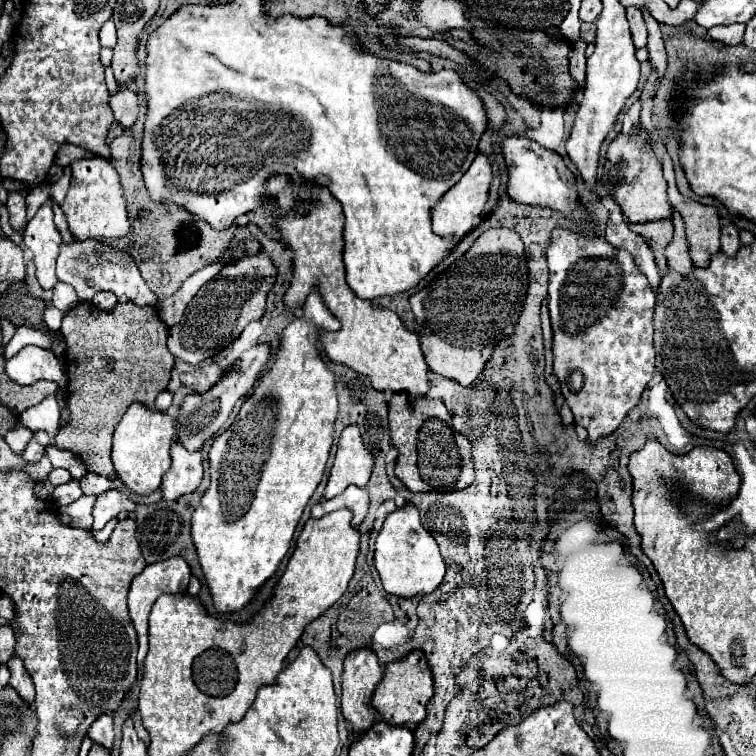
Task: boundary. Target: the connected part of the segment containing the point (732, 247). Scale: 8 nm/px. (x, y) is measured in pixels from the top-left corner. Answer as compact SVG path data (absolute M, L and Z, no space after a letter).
M724 225L722 227L722 235L720 235L720 243L722 243L722 251L730 257L736 255L738 247L740 247L740 239L738 239L738 229L734 225Z

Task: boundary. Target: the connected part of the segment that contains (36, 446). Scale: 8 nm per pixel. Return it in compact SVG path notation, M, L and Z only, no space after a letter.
M32 437L20 457L22 457L24 461L28 461L28 463L38 463L38 461L42 459L42 455L44 455L44 447Z

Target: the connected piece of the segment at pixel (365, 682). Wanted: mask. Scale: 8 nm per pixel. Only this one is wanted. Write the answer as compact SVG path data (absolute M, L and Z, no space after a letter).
M370 649L352 651L342 673L342 715L354 733L368 731L378 711L372 707L372 693L382 679L382 667Z

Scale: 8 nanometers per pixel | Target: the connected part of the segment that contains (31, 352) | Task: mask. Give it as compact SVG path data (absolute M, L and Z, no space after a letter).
M24 347L16 357L8 359L6 373L20 385L30 385L38 379L48 379L54 381L60 389L64 389L68 381L64 363L56 359L52 351L40 347Z

